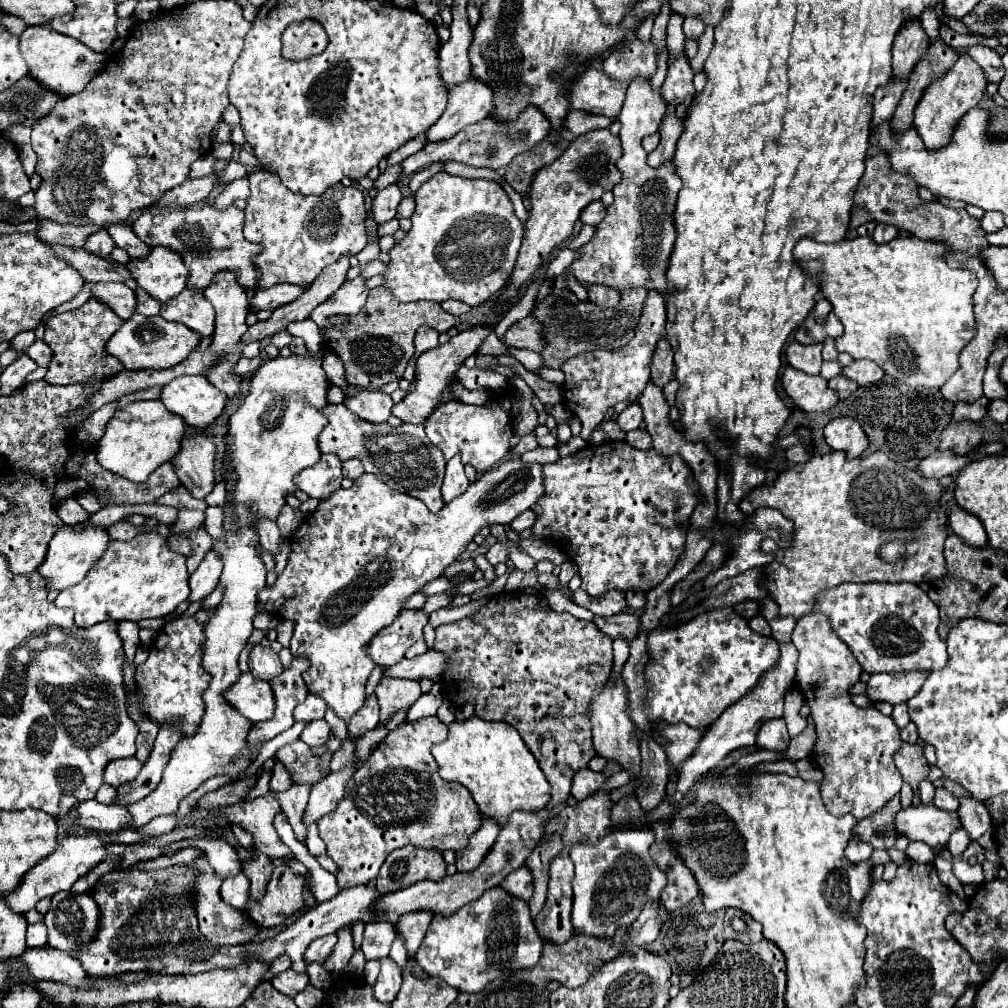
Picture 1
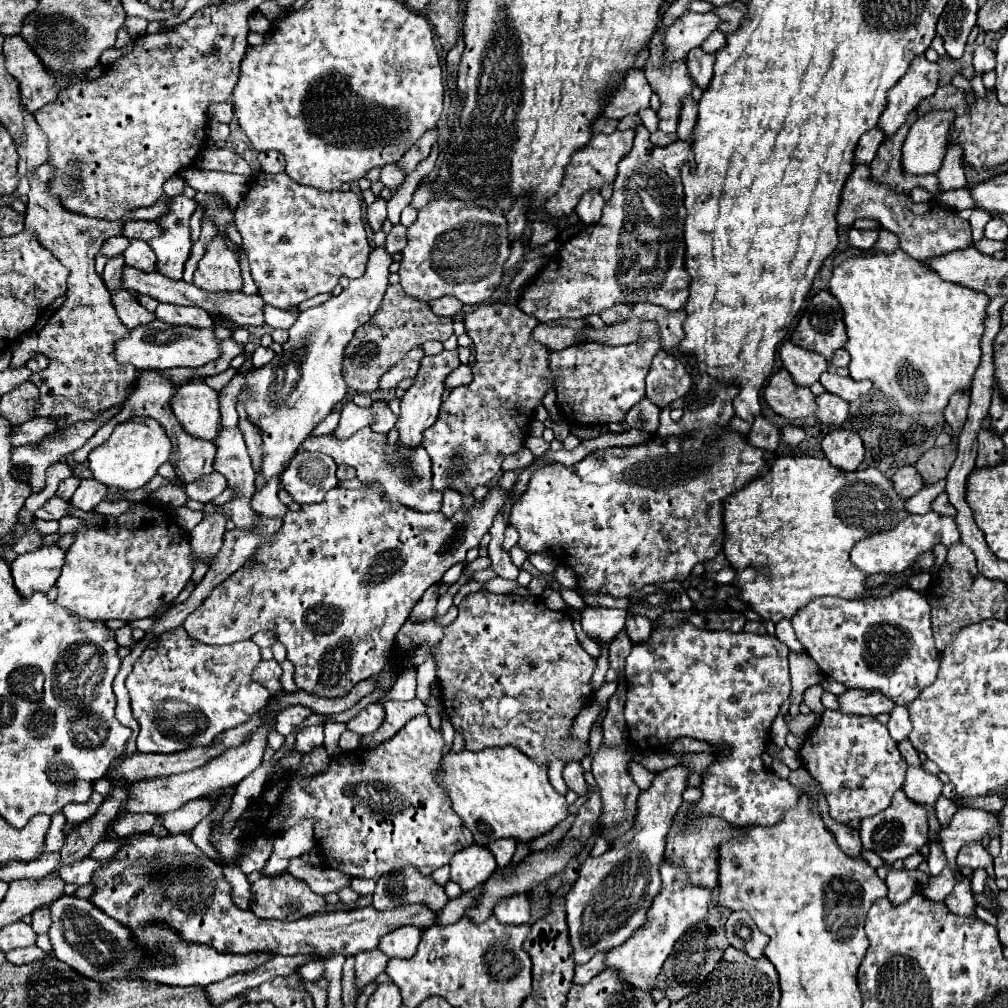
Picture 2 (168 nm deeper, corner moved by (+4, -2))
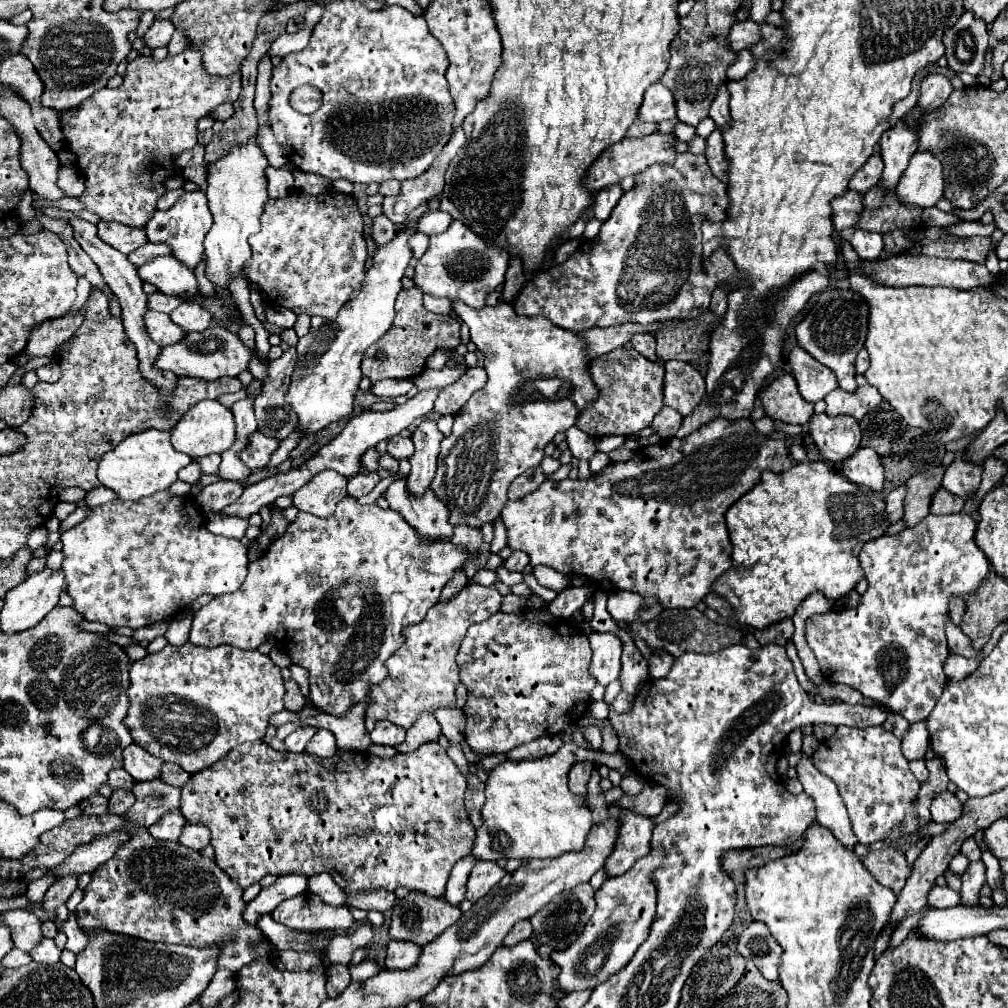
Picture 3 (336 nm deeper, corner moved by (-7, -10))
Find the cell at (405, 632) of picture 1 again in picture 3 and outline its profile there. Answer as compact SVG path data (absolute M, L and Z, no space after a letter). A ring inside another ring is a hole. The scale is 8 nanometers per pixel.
M456 572L454 574L454 578L446 584L446 588L442 590L442 594L440 594L440 602L448 602L450 598L454 598L464 586L466 586L466 582L468 582L468 576L464 574L464 572Z

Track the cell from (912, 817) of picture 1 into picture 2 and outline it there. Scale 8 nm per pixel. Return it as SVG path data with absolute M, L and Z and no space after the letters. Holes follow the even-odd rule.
M959 808L953 816L951 824L947 828L941 828L939 840L947 854L949 868L953 868L953 874L957 872L957 882L961 882L963 874L955 862L957 852L967 842L981 842L983 836L999 838L1001 836L1001 824L999 818L987 810L981 808Z

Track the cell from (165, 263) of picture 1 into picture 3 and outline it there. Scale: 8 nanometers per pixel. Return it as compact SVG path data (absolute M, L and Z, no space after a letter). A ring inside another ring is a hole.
M202 190L198 192L184 192L180 200L166 212L156 212L156 216L146 224L146 234L150 242L162 242L166 244L172 252L172 258L182 262L188 268L196 268L196 264L204 256L204 236L208 234L212 226L212 216L206 204L206 194Z

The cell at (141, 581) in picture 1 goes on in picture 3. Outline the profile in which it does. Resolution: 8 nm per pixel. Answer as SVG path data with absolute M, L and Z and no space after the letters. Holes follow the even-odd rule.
M158 492L154 496L148 496L148 498L142 498L138 502L122 502L122 500L116 500L116 502L110 502L110 504L104 504L104 506L98 506L98 508L92 508L90 516L84 518L80 524L76 524L74 528L66 530L62 534L62 544L64 544L64 562L62 562L62 570L64 570L64 576L66 576L66 592L68 596L74 600L74 608L78 612L84 614L86 620L90 622L102 622L102 624L108 624L108 626L114 626L114 628L120 628L120 626L130 626L134 630L138 628L144 628L144 626L150 626L154 622L162 622L162 620L168 620L172 618L176 612L180 612L182 608L186 608L194 598L198 598L200 594L212 594L212 596L218 596L218 594L226 594L226 592L234 592L242 586L242 580L246 578L246 566L248 566L248 548L240 542L240 540L232 540L232 538L226 538L226 536L216 536L212 532L206 530L206 524L204 524L204 514L200 512L198 504L190 498L180 498L180 496L174 496L170 492Z

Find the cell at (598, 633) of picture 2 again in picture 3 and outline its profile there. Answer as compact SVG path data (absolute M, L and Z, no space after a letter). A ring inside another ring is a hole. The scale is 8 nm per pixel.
M592 632L590 648L594 652L590 672L594 672L598 684L608 686L620 674L622 640L614 632Z

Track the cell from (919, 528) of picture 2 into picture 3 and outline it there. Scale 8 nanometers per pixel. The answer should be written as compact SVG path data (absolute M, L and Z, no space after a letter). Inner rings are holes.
M966 512L950 516L926 516L920 524L894 536L882 536L862 546L858 560L868 580L868 590L858 608L814 614L806 620L806 642L812 648L820 670L828 682L848 684L864 698L884 704L888 710L902 714L910 724L926 720L938 696L946 686L944 660L948 644L944 636L944 620L948 614L948 598L952 594L966 596L974 592L990 570L986 554L974 540L976 520Z

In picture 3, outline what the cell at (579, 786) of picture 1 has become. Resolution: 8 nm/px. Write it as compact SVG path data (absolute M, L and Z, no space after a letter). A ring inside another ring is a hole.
M576 762L568 774L568 788L574 796L586 798L588 796L588 780L592 774L592 762Z

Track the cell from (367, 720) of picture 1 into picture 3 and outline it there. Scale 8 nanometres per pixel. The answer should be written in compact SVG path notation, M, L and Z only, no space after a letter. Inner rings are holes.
M378 720L376 726L374 726L374 730L370 732L370 738L372 738L372 742L376 742L376 744L396 746L396 744L400 744L400 742L404 740L404 734L406 734L404 728L396 726L396 724L388 722L388 720Z

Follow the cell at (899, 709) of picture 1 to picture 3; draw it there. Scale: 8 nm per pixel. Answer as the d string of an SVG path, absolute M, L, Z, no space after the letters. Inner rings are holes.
M912 724L902 738L902 752L908 760L924 758L928 750L928 732L926 724Z

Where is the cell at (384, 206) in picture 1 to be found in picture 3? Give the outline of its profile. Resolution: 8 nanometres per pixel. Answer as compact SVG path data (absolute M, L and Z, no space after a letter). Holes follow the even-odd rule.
M382 214L374 218L374 226L372 226L372 238L378 246L388 244L392 238L396 236L396 226Z

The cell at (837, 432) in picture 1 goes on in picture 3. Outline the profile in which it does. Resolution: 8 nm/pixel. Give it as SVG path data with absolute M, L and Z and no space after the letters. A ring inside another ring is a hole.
M858 448L858 452L854 452L854 456L850 456L848 460L842 462L840 470L854 484L868 486L876 492L882 490L884 470L882 470L878 452L872 448Z

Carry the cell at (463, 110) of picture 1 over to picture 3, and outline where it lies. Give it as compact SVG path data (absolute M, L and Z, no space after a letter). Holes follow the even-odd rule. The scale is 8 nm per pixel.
M462 127L456 128L448 143L444 146L434 164L414 180L402 182L402 190L396 198L384 198L384 214L394 224L404 224L406 216L420 206L422 202L430 200L432 196L438 196L444 188L444 172L450 162L458 154L459 147L466 143L466 136Z

